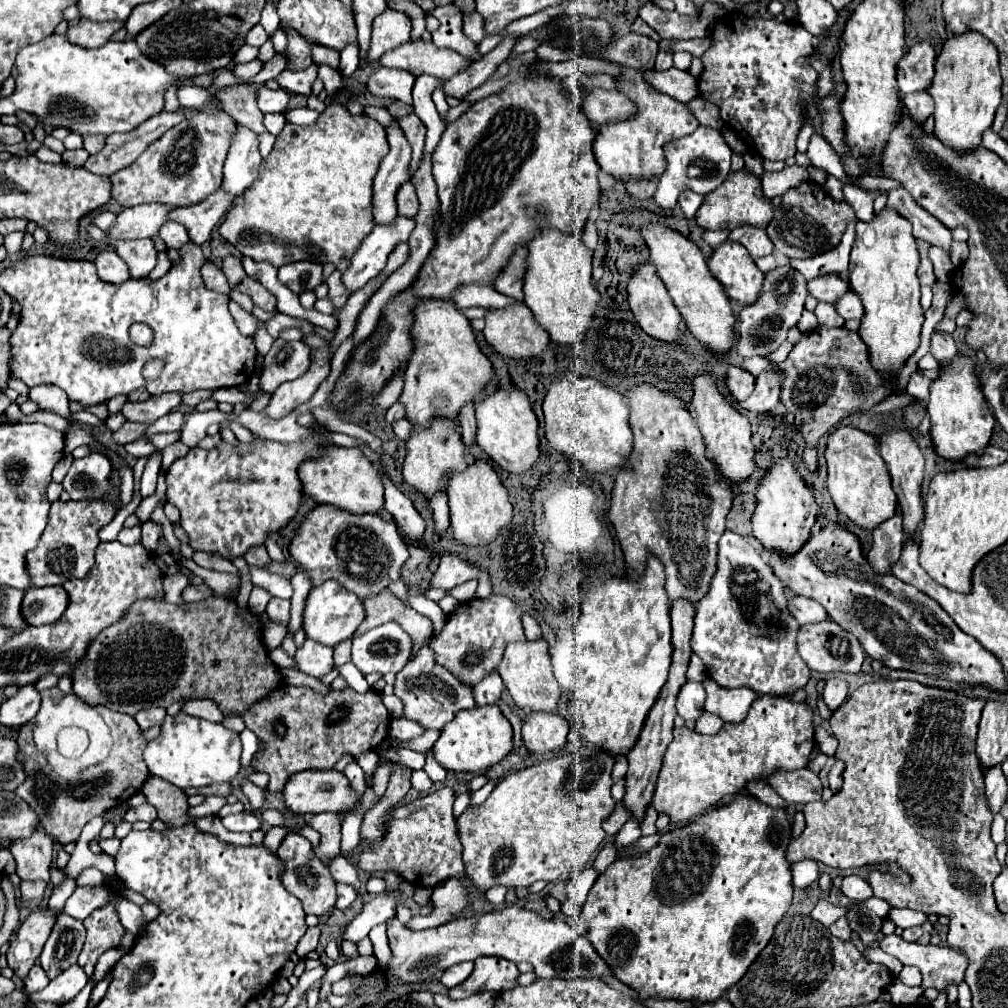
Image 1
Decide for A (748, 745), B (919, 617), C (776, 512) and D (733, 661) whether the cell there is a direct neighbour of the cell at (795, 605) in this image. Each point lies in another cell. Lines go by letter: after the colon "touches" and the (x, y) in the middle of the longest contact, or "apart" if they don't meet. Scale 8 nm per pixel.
A: apart
B: touches (816, 601)
C: apart
D: touches (792, 614)

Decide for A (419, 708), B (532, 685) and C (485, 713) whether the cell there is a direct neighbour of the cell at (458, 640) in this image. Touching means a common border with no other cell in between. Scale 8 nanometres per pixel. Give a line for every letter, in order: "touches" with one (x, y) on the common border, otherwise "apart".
A: touches (466, 683)
B: touches (504, 650)
C: apart

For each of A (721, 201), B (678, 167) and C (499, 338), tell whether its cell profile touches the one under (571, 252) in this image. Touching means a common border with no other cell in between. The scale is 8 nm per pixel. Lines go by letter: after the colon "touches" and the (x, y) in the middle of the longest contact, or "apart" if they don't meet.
A: apart
B: apart
C: touches (536, 320)

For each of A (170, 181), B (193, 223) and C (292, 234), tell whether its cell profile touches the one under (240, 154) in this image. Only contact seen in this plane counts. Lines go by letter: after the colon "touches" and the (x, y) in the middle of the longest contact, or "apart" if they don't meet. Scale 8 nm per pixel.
A: touches (226, 156)
B: touches (227, 193)
C: touches (253, 181)

